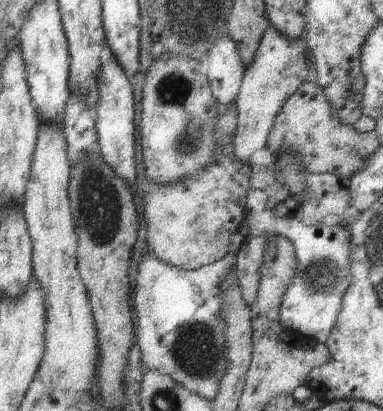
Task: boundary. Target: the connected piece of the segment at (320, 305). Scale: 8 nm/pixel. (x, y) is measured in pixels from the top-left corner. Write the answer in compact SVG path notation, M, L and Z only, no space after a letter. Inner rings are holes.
M249 190L246 199L246 224L249 236L275 233L292 243L296 268L285 291L281 294L278 320L286 332L324 343L335 325L341 300L350 286L350 233L337 220L329 219L306 226L293 216L275 215L264 205L265 192Z

